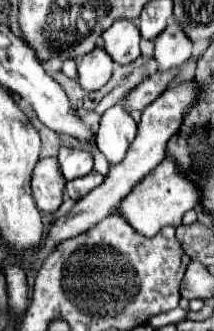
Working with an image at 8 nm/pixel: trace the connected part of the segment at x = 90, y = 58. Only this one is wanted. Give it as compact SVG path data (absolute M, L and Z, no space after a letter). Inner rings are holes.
M95 46L89 54L85 54L79 60L77 70L79 70L79 84L85 90L93 92L93 90L103 88L109 82L111 72L113 72L113 60L111 56L107 56L103 48Z

